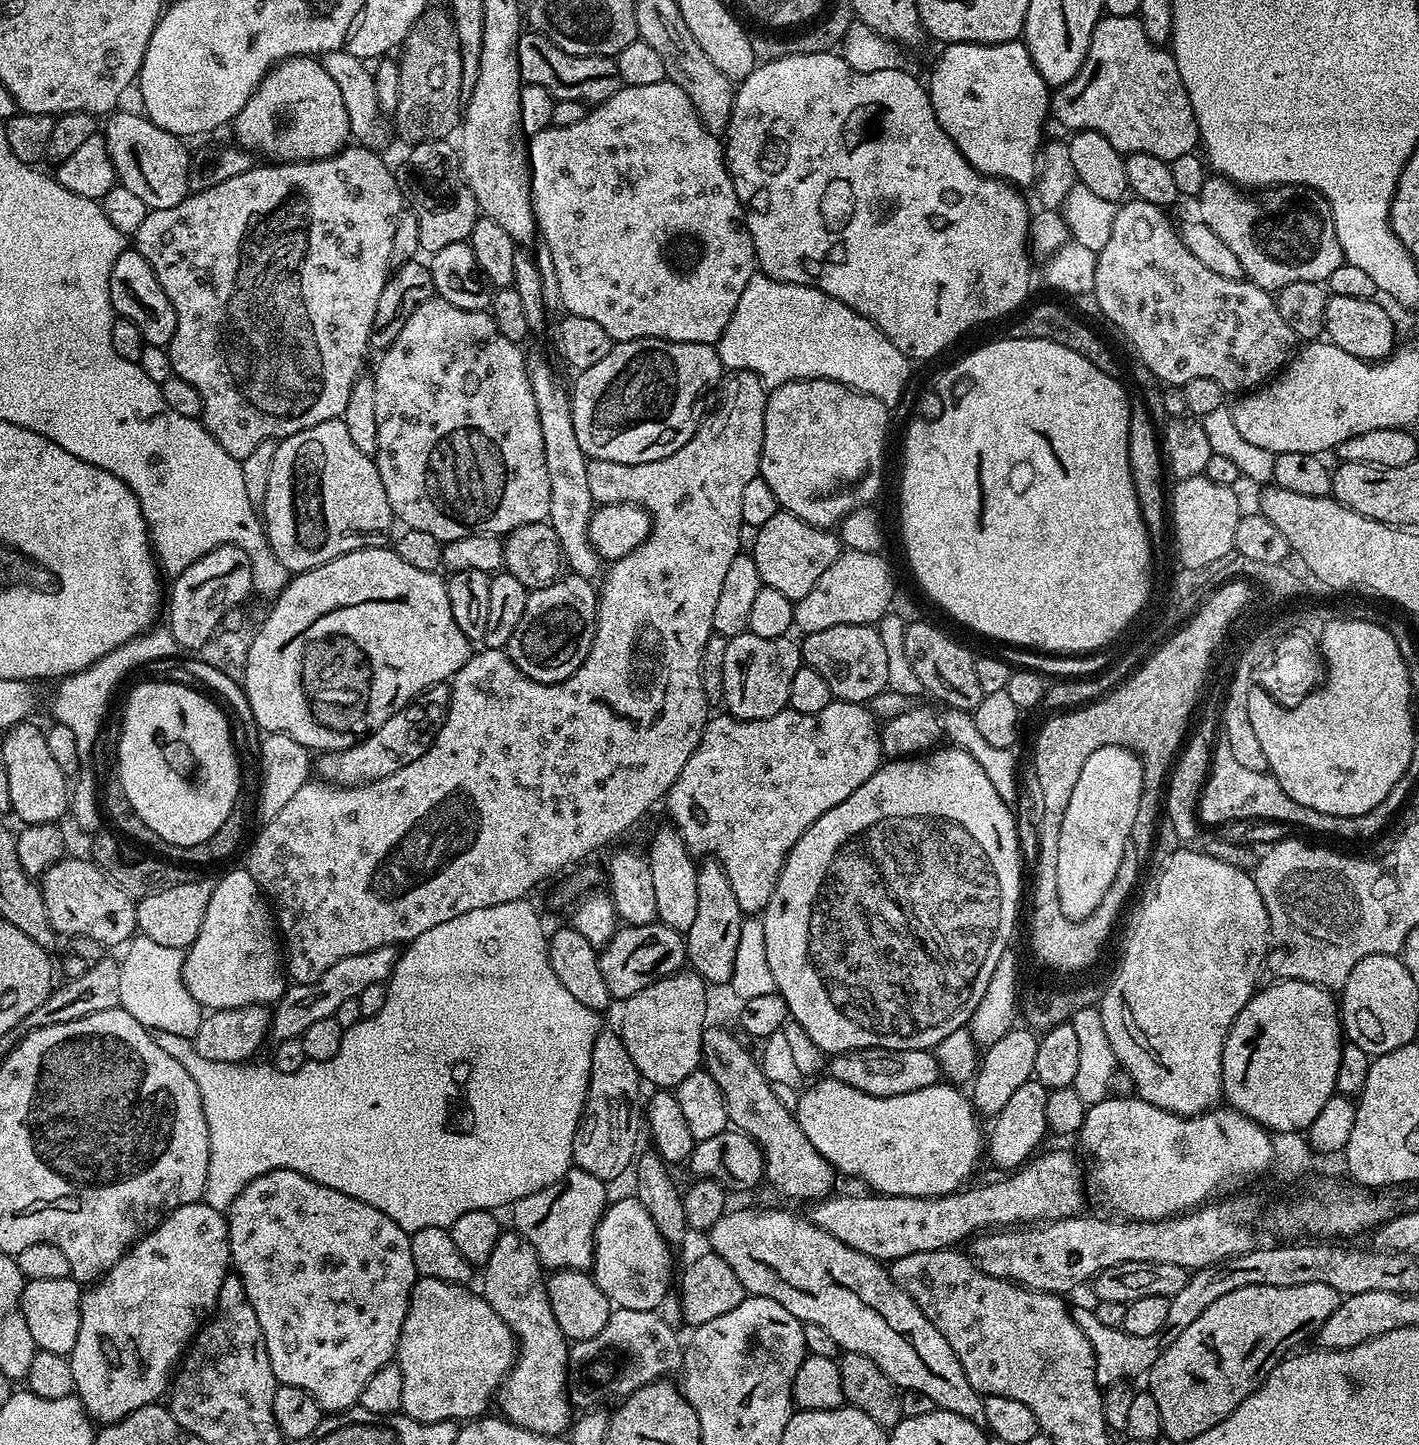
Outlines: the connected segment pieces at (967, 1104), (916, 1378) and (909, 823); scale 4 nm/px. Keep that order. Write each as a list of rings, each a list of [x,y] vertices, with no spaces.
[[[831,1078],[817,1079],[794,1103],[794,1115],[798,1126],[802,1126],[802,1134],[806,1134],[806,1138],[810,1138],[810,1146],[814,1146],[814,1150],[818,1150],[818,1154],[822,1154],[822,1158],[826,1158],[826,1162],[830,1162],[837,1173],[848,1176],[857,1176],[860,1180],[865,1180],[869,1184],[871,1191],[876,1194],[886,1196],[945,1196],[951,1192],[959,1192],[969,1183],[968,1180],[972,1176],[972,1171],[976,1168],[976,1163],[980,1160],[980,1152],[985,1151],[986,1136],[982,1131],[980,1133],[981,1117],[975,1108],[972,1107],[972,1101],[967,1095],[964,1096],[959,1092],[959,1087],[953,1086],[948,1082],[941,1082],[934,1086],[926,1086],[922,1090],[914,1090],[910,1094],[894,1094],[893,1096],[871,1096],[870,1094],[862,1094],[862,1090],[856,1090],[854,1086],[846,1086],[846,1082],[838,1082]]]
[[[734,1208],[725,1211],[724,1216],[708,1229],[707,1247],[729,1263],[747,1295],[770,1298],[778,1302],[778,1306],[786,1306],[786,1310],[804,1324],[823,1326],[840,1349],[866,1354],[866,1358],[873,1360],[878,1370],[882,1370],[897,1388],[927,1394],[937,1409],[962,1414],[962,1418],[970,1422],[986,1425],[984,1396],[970,1386],[966,1370],[962,1370],[962,1362],[958,1362],[950,1342],[942,1338],[934,1322],[926,1318],[914,1298],[892,1281],[891,1271],[881,1261],[846,1246],[846,1242],[838,1242],[834,1234],[822,1230],[811,1219],[804,1217],[803,1220],[792,1212],[783,1212],[780,1208]]]
[[[955,746],[937,747],[935,750],[929,750],[919,756],[911,758],[892,758],[887,762],[881,763],[880,768],[846,802],[838,802],[818,822],[814,822],[798,838],[798,842],[790,850],[786,862],[780,871],[778,882],[774,886],[774,894],[770,894],[770,902],[765,906],[762,913],[764,921],[764,933],[766,934],[766,962],[770,962],[770,974],[774,974],[776,991],[786,1002],[789,1017],[793,1021],[802,1024],[814,1045],[820,1048],[824,1054],[835,1054],[837,1052],[849,1052],[859,1048],[889,1048],[890,1050],[910,1050],[911,1048],[935,1049],[936,1044],[942,1042],[948,1034],[965,1027],[971,1021],[974,1010],[978,1002],[982,1002],[982,994],[986,994],[986,986],[990,986],[990,974],[994,974],[994,966],[998,966],[998,958],[1002,958],[1004,952],[1009,951],[1012,940],[1012,931],[1016,928],[1016,911],[1020,908],[1020,836],[1016,833],[1016,820],[1012,817],[1013,809],[1002,798],[998,798],[998,790],[994,790],[994,785],[990,783],[990,778],[986,778],[986,770],[966,754],[966,750]]]

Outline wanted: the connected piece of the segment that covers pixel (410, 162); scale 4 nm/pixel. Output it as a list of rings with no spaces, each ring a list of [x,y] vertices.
[[[431,140],[409,147],[408,157],[396,172],[407,207],[418,218],[421,249],[428,254],[442,250],[442,246],[467,241],[478,219],[476,199],[461,173],[457,149],[450,145],[448,140]]]

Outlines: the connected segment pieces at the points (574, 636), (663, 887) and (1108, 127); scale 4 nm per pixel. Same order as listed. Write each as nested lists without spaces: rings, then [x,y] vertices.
[[[564,574],[550,586],[529,591],[526,610],[506,649],[522,674],[540,684],[557,684],[584,665],[596,633],[598,592],[592,584],[589,577]]]
[[[674,826],[667,827],[660,828],[653,834],[648,852],[646,851],[646,859],[654,878],[654,891],[658,893],[656,918],[659,923],[670,926],[675,932],[687,934],[698,911],[698,864],[686,842],[680,837],[678,829]]]
[[[1139,15],[1101,16],[1098,26],[1094,26],[1090,50],[1078,74],[1051,93],[1050,116],[1067,130],[1094,130],[1102,134],[1121,154],[1154,154],[1154,158],[1171,162],[1174,158],[1182,158],[1182,154],[1196,152],[1200,144],[1200,132],[1192,118],[1190,98],[1182,74],[1178,74],[1176,59],[1167,47],[1150,42],[1146,30],[1142,30]]]

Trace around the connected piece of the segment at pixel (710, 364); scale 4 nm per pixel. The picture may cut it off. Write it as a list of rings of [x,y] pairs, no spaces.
[[[638,338],[613,343],[606,358],[575,378],[576,385],[570,388],[572,421],[578,446],[582,446],[585,456],[619,464],[645,464],[670,458],[674,450],[682,450],[682,446],[690,442],[698,427],[696,407],[712,387],[713,391],[721,383],[722,365],[720,355],[711,344]]]

